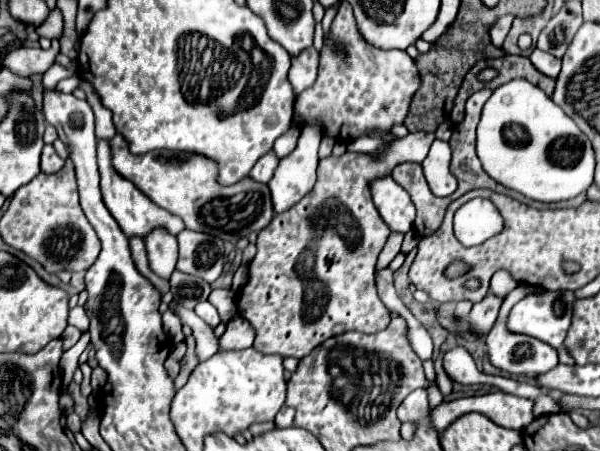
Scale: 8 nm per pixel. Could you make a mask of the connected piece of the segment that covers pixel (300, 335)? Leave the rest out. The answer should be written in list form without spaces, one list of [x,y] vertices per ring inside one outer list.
[[[415,132],[395,140],[377,160],[355,152],[345,152],[339,158],[323,158],[317,168],[317,182],[313,190],[289,210],[273,216],[271,224],[259,232],[257,254],[249,264],[249,280],[239,292],[237,304],[239,314],[247,318],[257,330],[253,346],[259,352],[303,360],[327,338],[339,336],[349,330],[375,334],[389,326],[389,310],[379,300],[375,288],[375,262],[389,238],[389,232],[383,220],[379,220],[377,208],[373,206],[369,184],[377,178],[389,176],[397,164],[421,162],[427,156],[433,140],[435,134]]]

